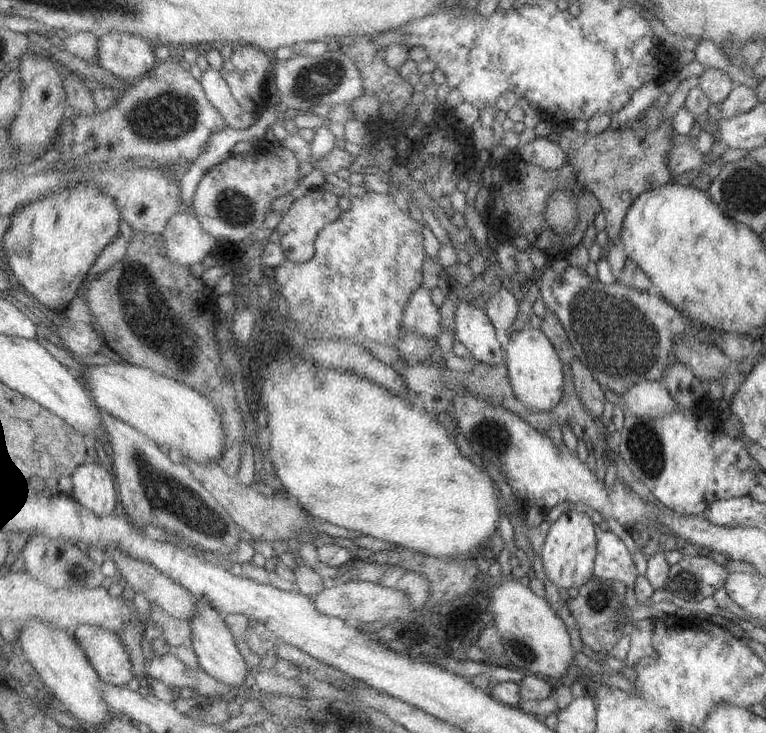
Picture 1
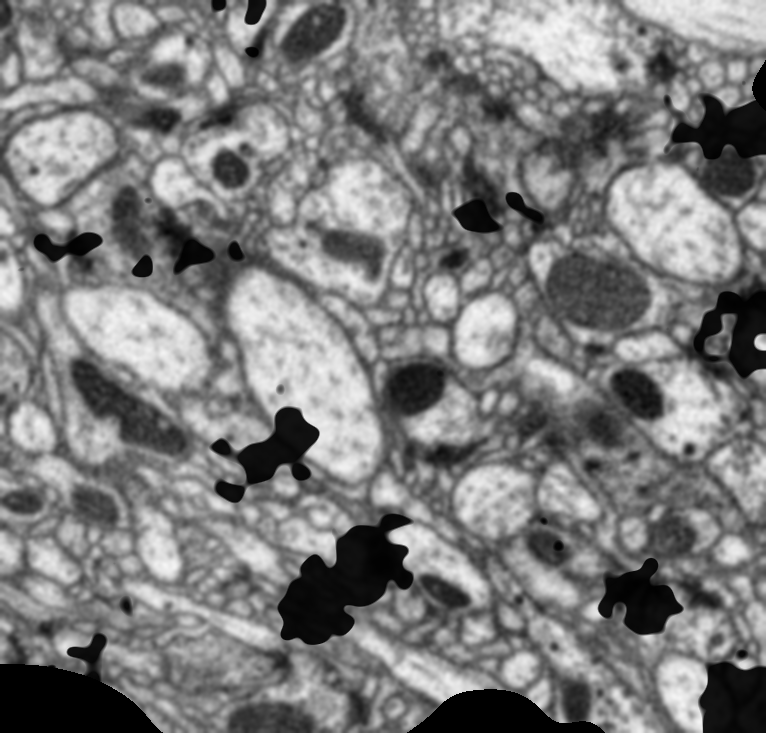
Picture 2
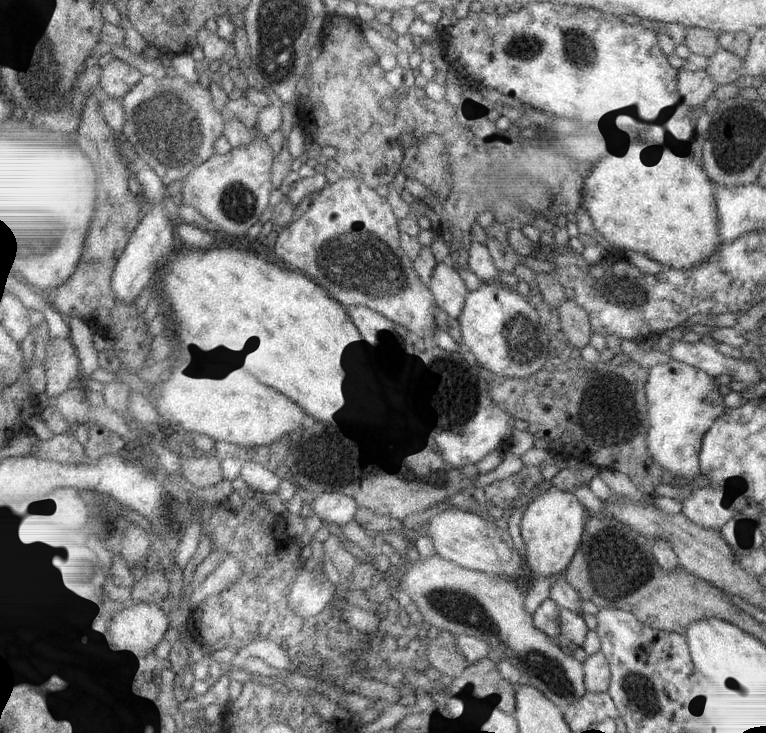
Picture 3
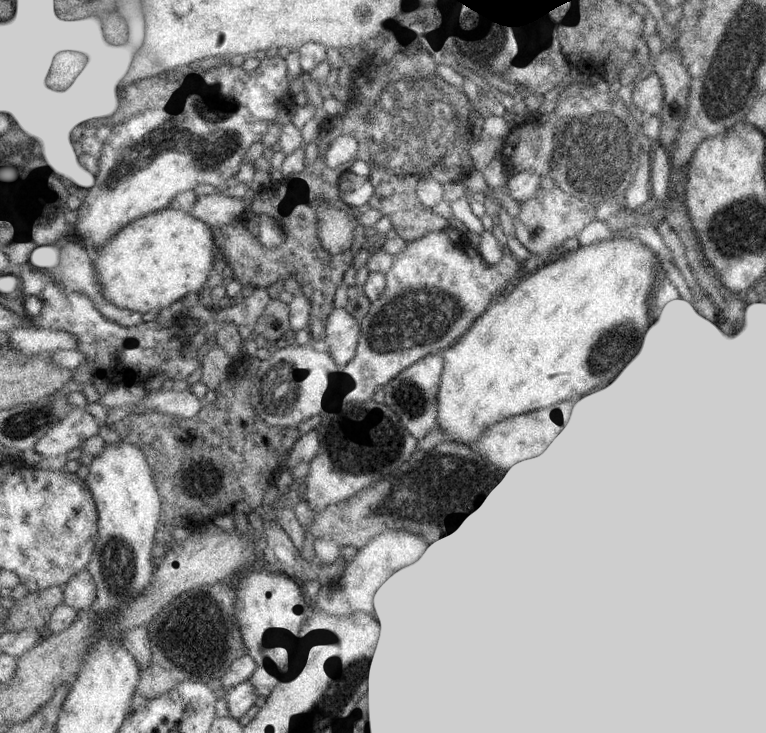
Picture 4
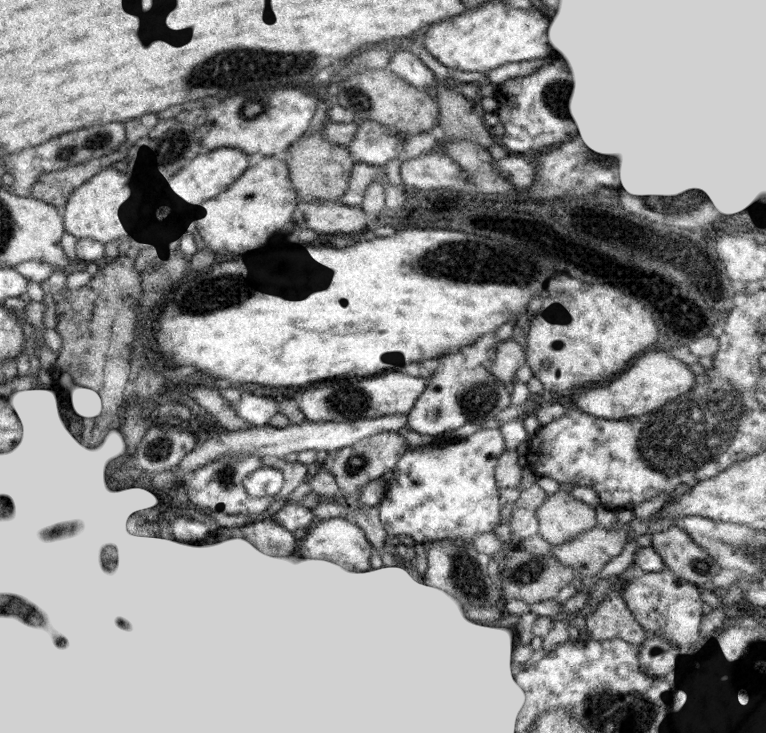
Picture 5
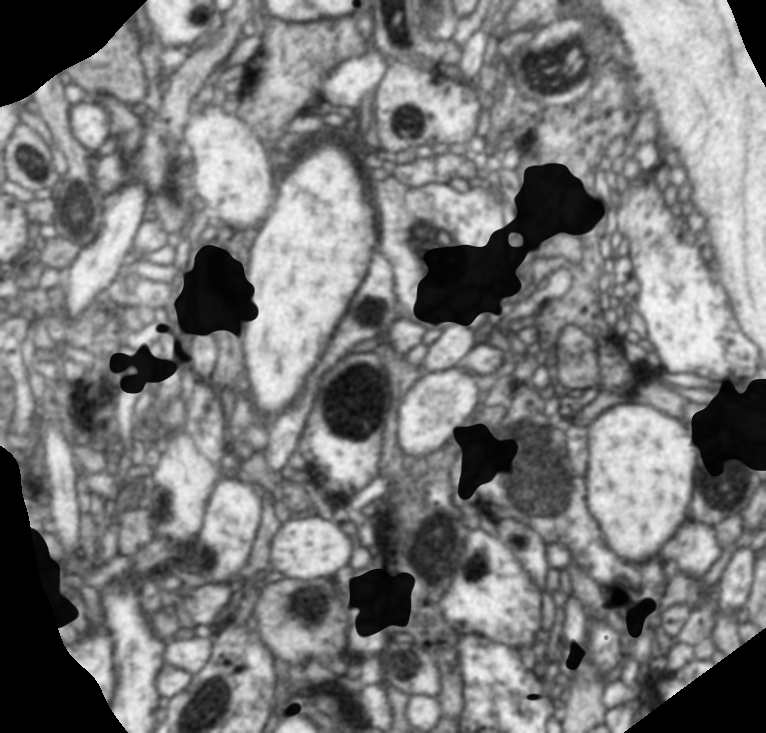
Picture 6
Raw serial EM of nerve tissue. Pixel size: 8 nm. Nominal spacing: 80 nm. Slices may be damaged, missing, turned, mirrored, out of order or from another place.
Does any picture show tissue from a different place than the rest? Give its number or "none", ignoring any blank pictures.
5

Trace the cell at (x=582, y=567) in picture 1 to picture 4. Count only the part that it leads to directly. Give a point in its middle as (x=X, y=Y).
(x=270, y=609)

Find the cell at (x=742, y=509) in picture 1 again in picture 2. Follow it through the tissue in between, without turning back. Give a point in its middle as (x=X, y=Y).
(x=757, y=477)

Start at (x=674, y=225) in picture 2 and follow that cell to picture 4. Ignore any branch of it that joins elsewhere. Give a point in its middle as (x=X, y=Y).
(x=155, y=263)

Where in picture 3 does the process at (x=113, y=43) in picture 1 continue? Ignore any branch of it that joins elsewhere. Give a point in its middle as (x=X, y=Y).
(x=119, y=78)

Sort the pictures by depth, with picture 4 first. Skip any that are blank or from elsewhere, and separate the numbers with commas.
4, 3, 6, 2, 1

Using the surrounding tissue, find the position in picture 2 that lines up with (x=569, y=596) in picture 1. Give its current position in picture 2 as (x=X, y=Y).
(x=498, y=539)

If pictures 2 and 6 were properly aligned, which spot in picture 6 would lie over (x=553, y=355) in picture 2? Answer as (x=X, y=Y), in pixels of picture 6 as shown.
(x=453, y=481)

